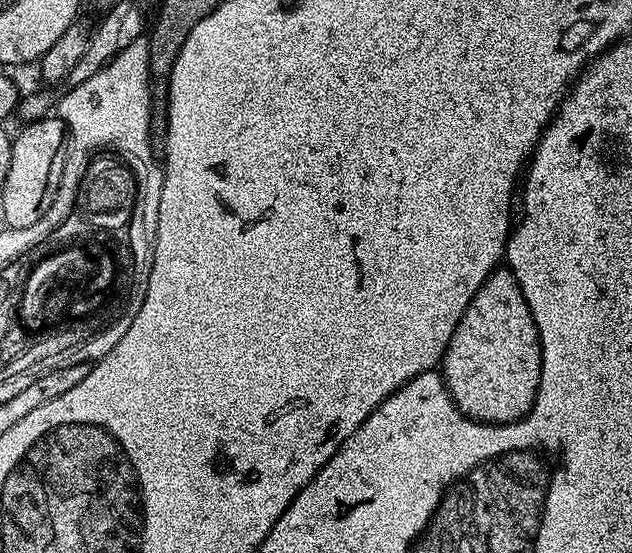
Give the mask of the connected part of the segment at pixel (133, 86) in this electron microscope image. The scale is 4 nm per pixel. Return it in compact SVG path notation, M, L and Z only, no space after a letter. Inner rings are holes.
M141 39L130 43L109 65L102 67L98 75L90 75L86 83L78 83L67 90L69 93L64 98L59 98L58 116L68 128L68 151L64 154L64 166L62 167L62 179L58 183L64 183L64 189L68 189L72 183L80 183L84 178L84 168L88 166L90 151L104 151L116 141L120 141L120 133L132 133L132 145L144 145L144 129L150 131L150 95L152 94L148 79L148 43Z

